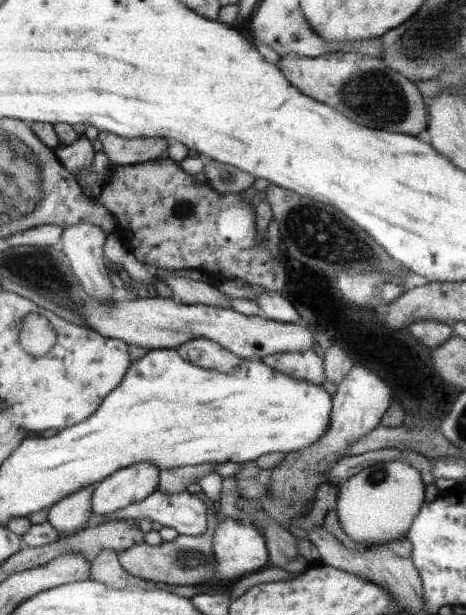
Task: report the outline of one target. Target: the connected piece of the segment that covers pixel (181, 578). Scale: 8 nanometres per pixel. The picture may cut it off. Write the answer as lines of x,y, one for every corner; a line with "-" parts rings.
209,511
209,529
197,536
179,535
174,541
163,541
161,545
136,544
119,553
122,567
140,580
163,582
175,586
206,584
216,573
217,560
213,550
213,539
218,522
213,511

